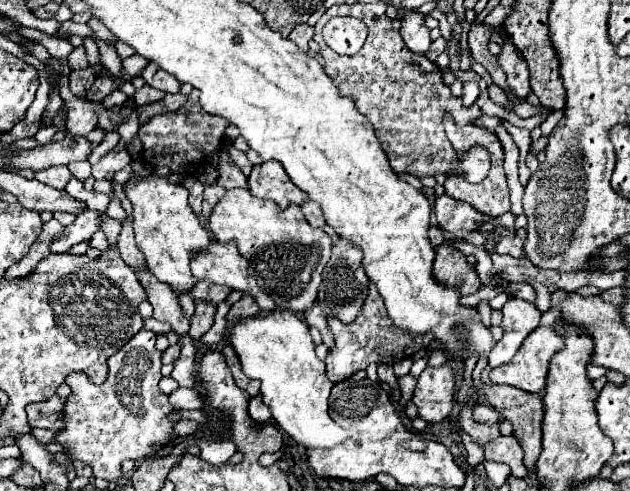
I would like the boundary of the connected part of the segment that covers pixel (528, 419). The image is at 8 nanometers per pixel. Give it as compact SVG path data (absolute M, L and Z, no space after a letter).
M487 355L480 356L472 373L473 383L480 393L484 393L486 403L490 403L504 419L508 419L512 423L514 435L520 439L520 445L524 449L524 465L526 465L526 469L534 471L534 465L536 465L536 459L538 459L538 453L540 453L540 447L542 447L540 443L542 443L544 399L538 393L532 395L532 393L526 393L526 391L522 391L518 387L510 387L510 385L496 385L496 383L486 385L484 381L481 381L481 371L487 367L487 362Z

